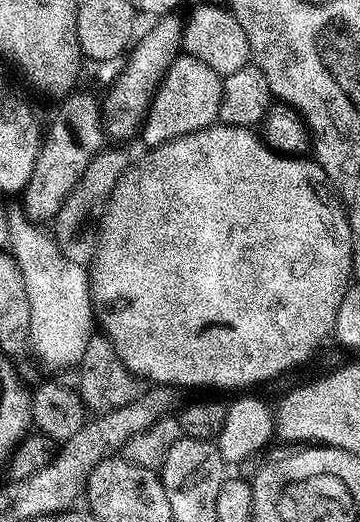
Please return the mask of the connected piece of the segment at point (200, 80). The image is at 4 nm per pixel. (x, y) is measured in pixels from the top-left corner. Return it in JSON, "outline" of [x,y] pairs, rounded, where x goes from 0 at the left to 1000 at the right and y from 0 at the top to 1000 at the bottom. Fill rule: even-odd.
{"outline":[[[489,107],[419,190],[408,220],[397,226],[392,262],[397,261],[408,274],[406,282],[444,284],[475,268],[536,257],[547,249],[569,249],[583,238],[600,236],[614,211],[617,178],[619,148],[603,142],[603,134],[569,126],[569,119],[547,119],[547,111],[533,107]]]}

